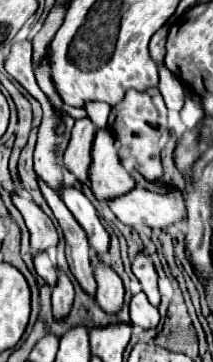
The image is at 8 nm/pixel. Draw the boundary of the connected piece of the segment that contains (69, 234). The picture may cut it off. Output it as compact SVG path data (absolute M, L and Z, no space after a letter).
M37 177L37 181L39 181L41 193L43 193L47 205L51 207L53 215L57 217L57 221L63 229L65 243L67 243L67 249L65 249L67 261L69 261L73 275L79 279L83 289L87 289L87 293L95 295L95 277L91 277L91 247L89 247L83 227L77 223L77 219L65 207L65 203L57 195L57 191L53 187L49 187L41 177Z

